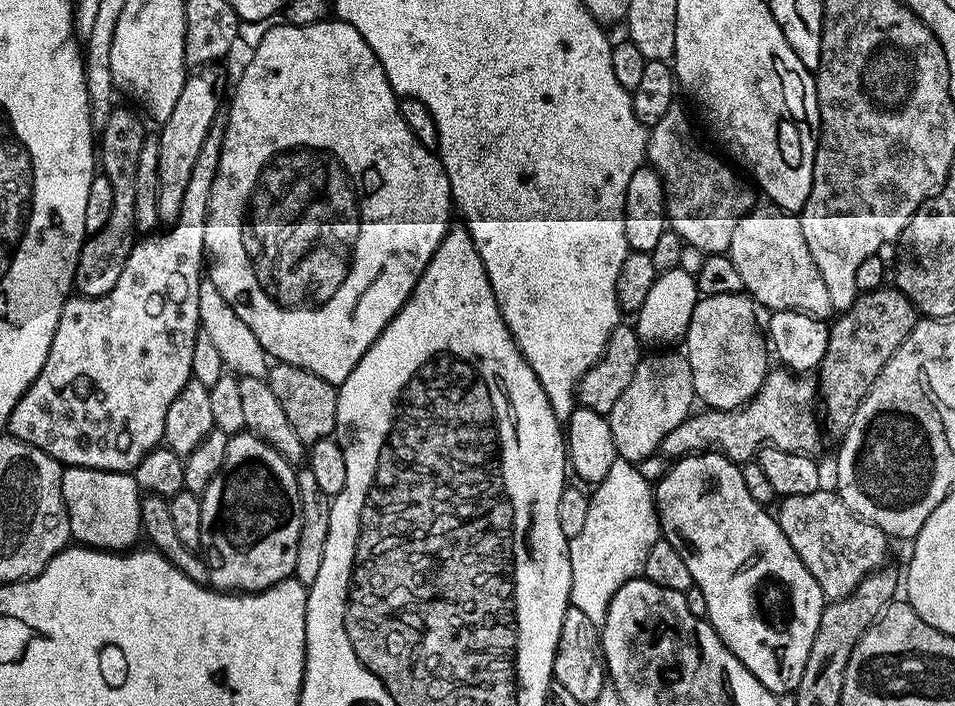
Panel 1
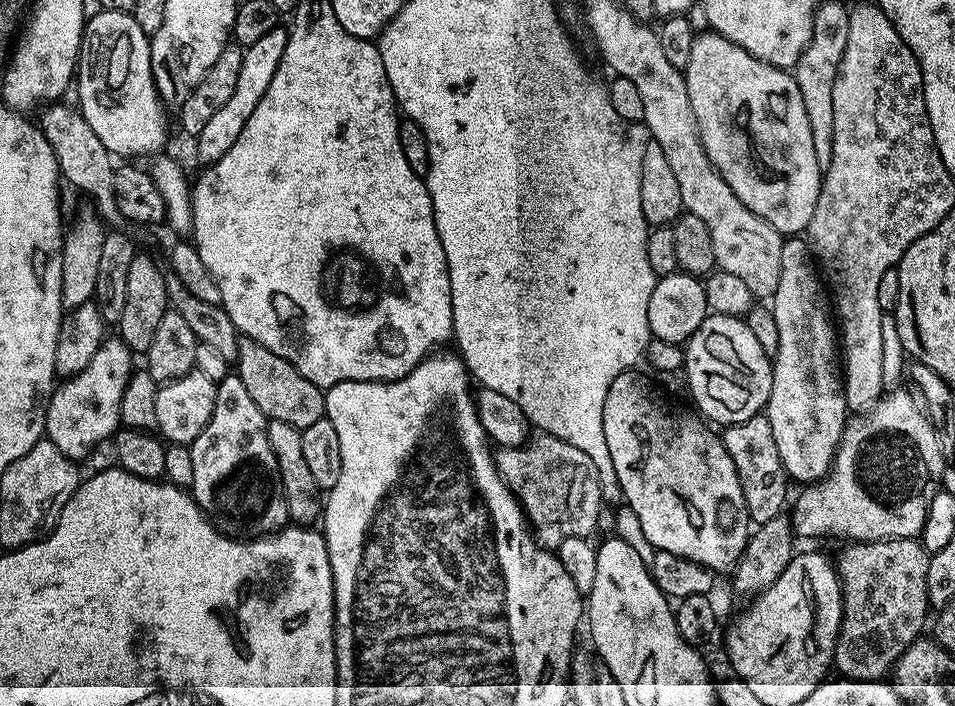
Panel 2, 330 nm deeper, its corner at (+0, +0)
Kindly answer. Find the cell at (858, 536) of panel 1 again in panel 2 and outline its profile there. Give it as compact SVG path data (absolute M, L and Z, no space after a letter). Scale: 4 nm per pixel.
M919 539L910 540L870 540L867 542L852 542L840 552L840 557L835 557L836 574L840 578L840 597L844 603L844 613L840 619L840 638L836 642L836 654L834 657L834 668L843 679L846 680L884 680L896 667L896 659L903 654L908 645L914 640L921 639L924 628L924 619L930 616L930 605L926 594L926 572L928 570L929 552L924 549Z

